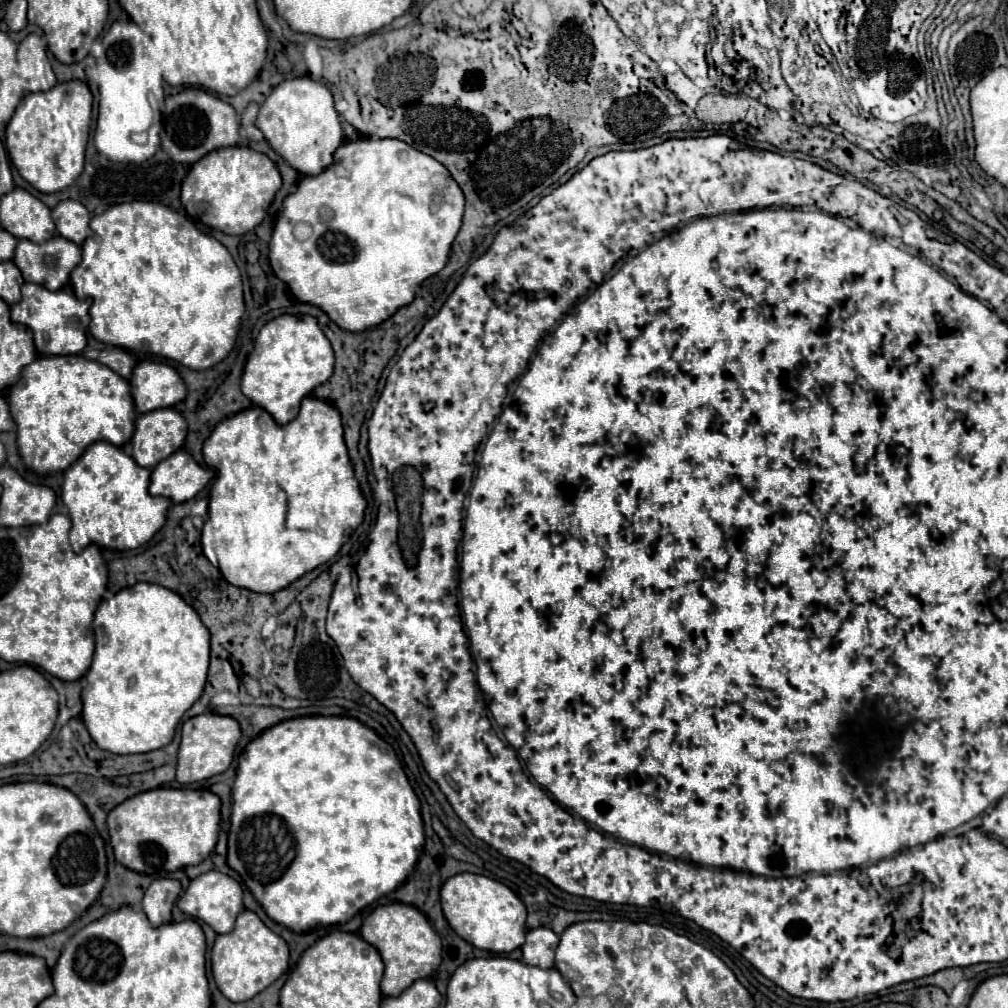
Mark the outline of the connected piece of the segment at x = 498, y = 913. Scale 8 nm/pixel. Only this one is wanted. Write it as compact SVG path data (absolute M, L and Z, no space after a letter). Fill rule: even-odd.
M459 873L440 889L440 904L451 929L477 949L491 953L509 953L523 945L527 911L523 901L503 883L483 875Z

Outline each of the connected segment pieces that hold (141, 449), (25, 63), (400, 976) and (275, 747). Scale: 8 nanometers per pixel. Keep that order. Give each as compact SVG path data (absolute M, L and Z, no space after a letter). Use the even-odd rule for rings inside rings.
M175 409L149 411L137 417L135 435L131 439L133 459L153 469L155 463L167 459L167 455L179 451L187 437L187 421Z
M27 35L17 49L17 75L23 79L25 93L49 91L57 79L47 59L47 45L39 35Z
M405 903L379 905L363 921L363 927L359 933L363 939L367 939L367 943L371 943L379 951L385 963L381 991L387 997L401 995L415 979L431 977L441 963L441 939L437 931L431 927L429 919L411 905L405 905Z
M297 717L283 723L277 723L275 727L269 727L253 739L245 751L239 757L237 767L237 779L233 785L233 811L231 811L231 829L229 829L229 853L227 863L231 869L235 869L243 883L249 887L253 897L261 903L265 913L279 925L285 925L293 933L307 933L309 929L321 927L321 925L343 925L351 917L355 917L361 909L377 901L379 897L395 891L407 875L413 871L419 849L423 849L425 837L423 837L423 821L419 813L419 799L409 785L405 771L395 755L395 751L369 727L361 725L357 719L349 717Z

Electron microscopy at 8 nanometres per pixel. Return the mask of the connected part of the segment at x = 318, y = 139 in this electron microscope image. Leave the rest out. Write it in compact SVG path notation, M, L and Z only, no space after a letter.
M297 77L279 83L259 109L255 123L275 153L279 153L301 175L319 175L333 163L333 153L343 143L339 113L333 107L331 91L311 77Z

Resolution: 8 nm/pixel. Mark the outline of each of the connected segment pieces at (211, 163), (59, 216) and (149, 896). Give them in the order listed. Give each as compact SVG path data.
M223 147L191 167L181 187L181 203L195 221L227 235L243 235L263 221L279 187L281 175L267 155L249 147Z
M71 199L61 201L53 209L51 217L57 225L57 233L77 245L81 245L91 235L91 229L89 229L91 215L85 209L85 205L81 205L79 201L71 201Z
M157 879L149 885L141 905L153 927L171 921L171 909L179 893L181 893L181 883L175 879Z

